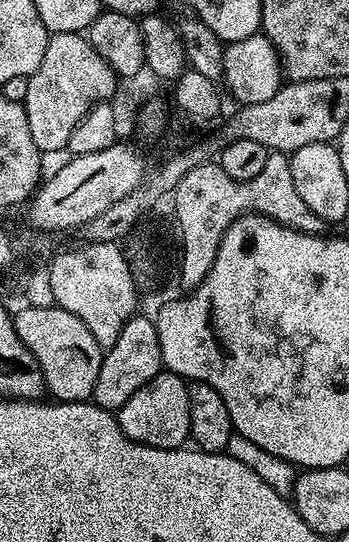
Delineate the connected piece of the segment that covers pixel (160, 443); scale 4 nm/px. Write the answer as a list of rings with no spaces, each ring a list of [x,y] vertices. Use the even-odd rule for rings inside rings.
[[[162,371],[155,375],[123,407],[116,410],[115,416],[119,427],[132,441],[140,445],[150,445],[156,449],[180,449],[190,440],[191,403],[189,402],[189,385],[186,378],[178,373]]]

